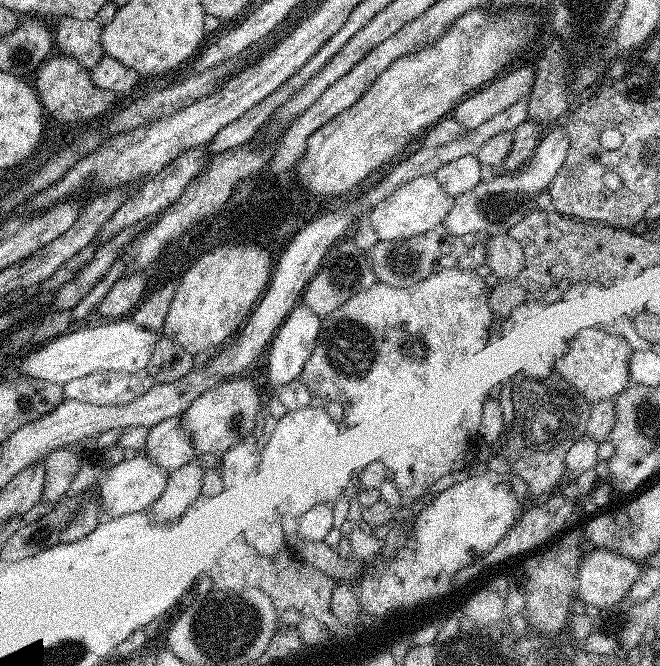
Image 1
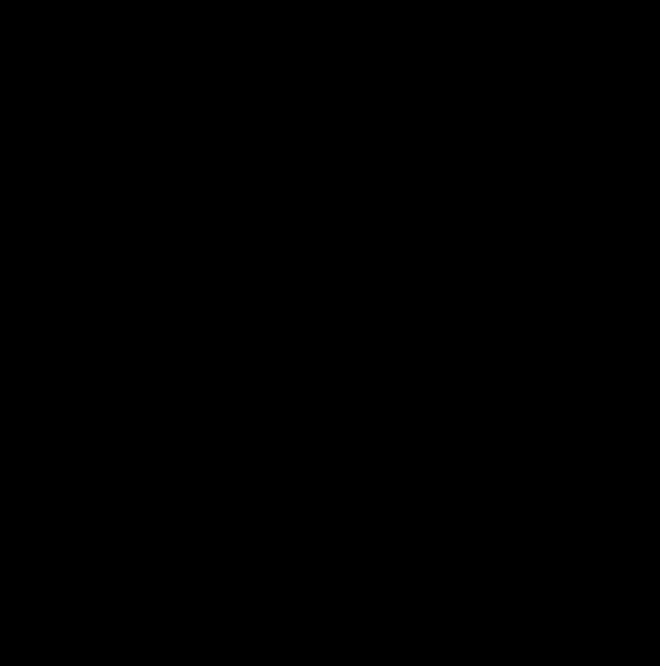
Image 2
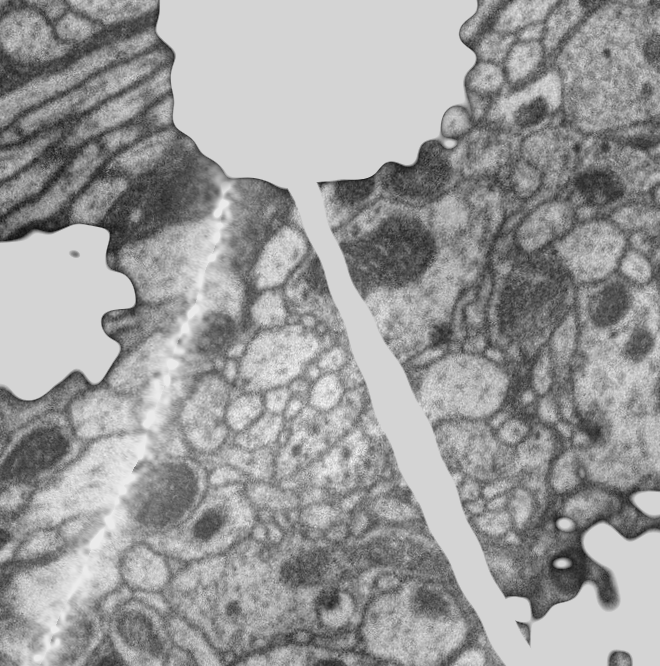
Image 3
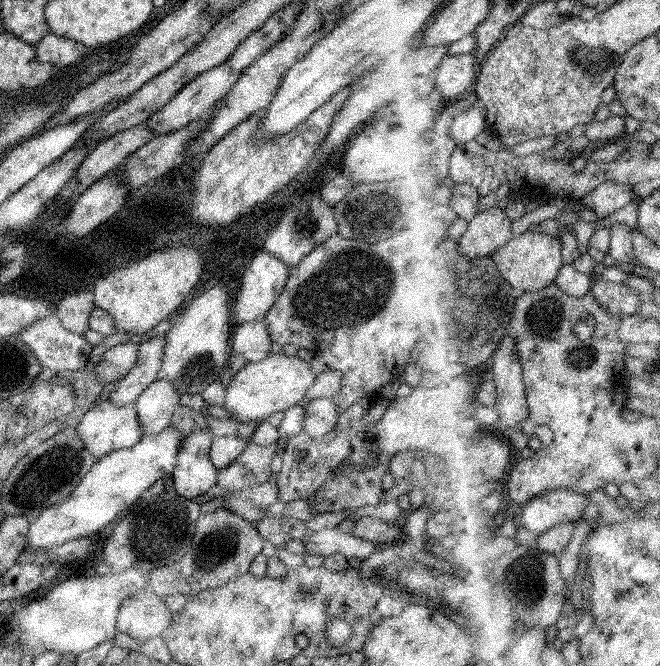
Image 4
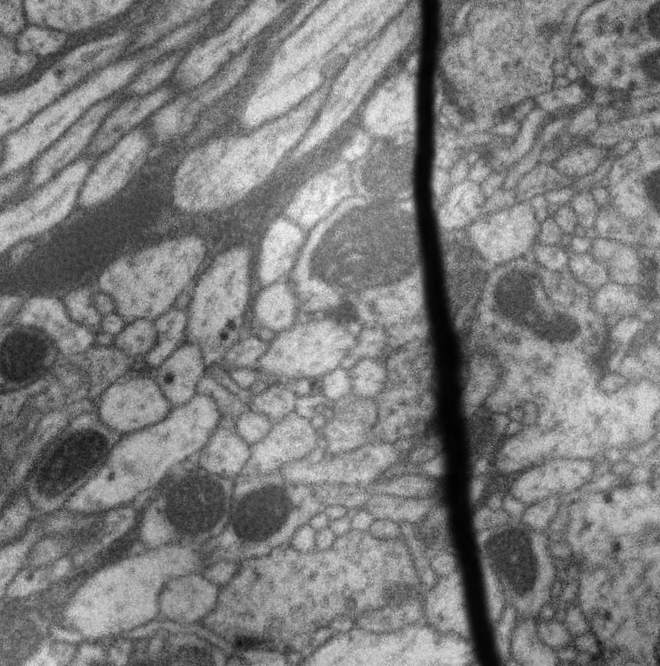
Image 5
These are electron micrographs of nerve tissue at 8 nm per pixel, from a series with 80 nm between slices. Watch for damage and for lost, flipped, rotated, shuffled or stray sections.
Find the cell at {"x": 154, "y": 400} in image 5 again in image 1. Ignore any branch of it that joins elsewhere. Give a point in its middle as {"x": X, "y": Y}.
{"x": 130, "y": 487}

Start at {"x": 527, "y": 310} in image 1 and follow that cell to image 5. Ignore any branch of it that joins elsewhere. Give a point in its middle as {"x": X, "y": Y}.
{"x": 466, "y": 203}

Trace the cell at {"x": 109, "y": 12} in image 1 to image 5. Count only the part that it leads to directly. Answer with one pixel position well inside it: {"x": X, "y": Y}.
{"x": 1, "y": 10}

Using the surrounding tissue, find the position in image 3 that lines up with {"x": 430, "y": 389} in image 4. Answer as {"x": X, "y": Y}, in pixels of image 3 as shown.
{"x": 476, "y": 352}

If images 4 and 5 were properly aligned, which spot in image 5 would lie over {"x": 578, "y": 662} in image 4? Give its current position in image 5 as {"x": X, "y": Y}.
{"x": 577, "y": 632}

